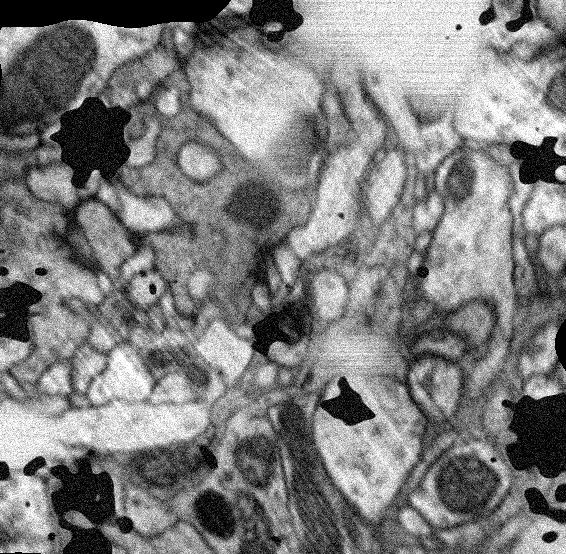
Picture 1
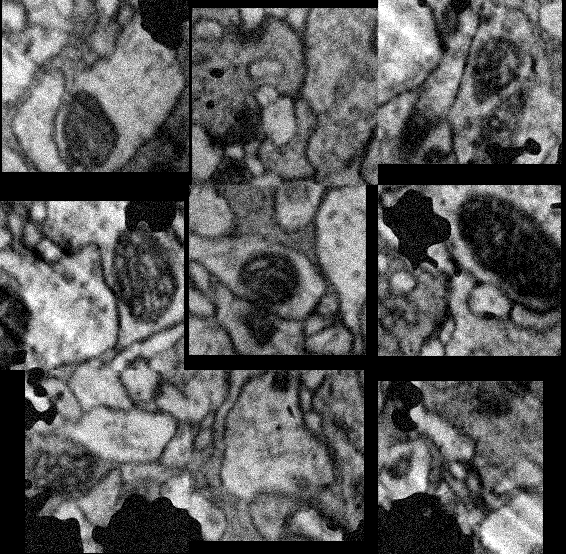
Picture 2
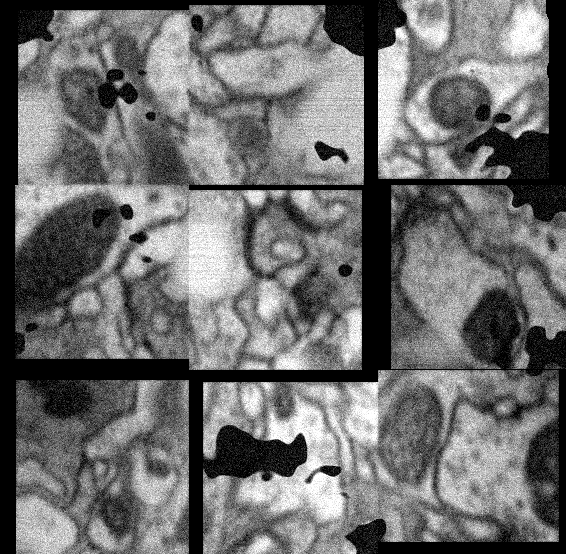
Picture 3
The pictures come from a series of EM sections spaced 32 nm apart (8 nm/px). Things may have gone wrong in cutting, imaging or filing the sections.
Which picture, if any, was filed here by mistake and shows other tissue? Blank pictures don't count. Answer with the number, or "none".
none

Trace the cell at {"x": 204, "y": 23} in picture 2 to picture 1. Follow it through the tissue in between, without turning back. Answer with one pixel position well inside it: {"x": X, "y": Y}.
{"x": 144, "y": 214}

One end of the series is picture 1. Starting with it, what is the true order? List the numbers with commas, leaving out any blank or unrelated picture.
1, 3, 2

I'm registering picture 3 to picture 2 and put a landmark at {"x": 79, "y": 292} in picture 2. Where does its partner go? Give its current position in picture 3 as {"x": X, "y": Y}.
{"x": 473, "y": 448}

